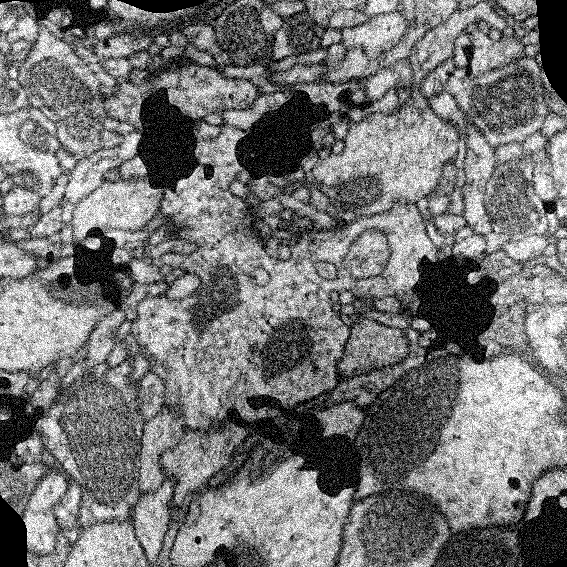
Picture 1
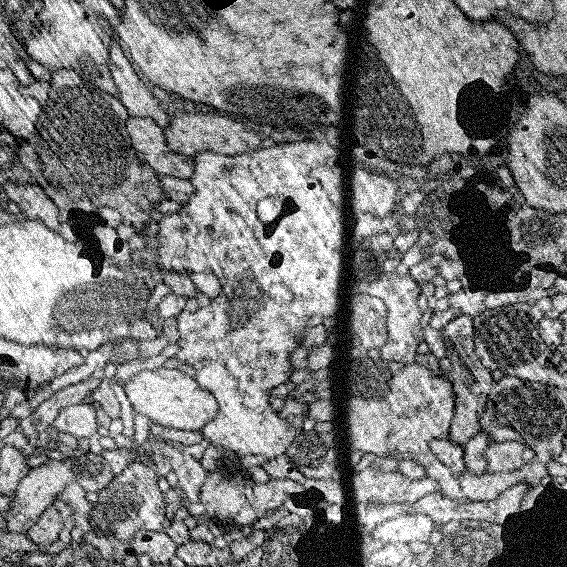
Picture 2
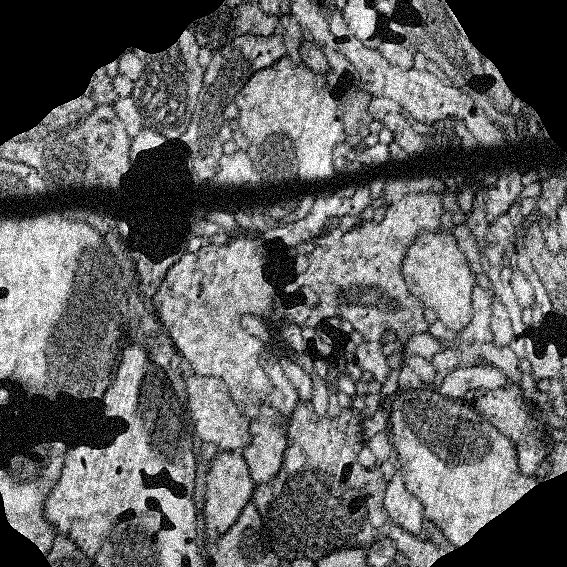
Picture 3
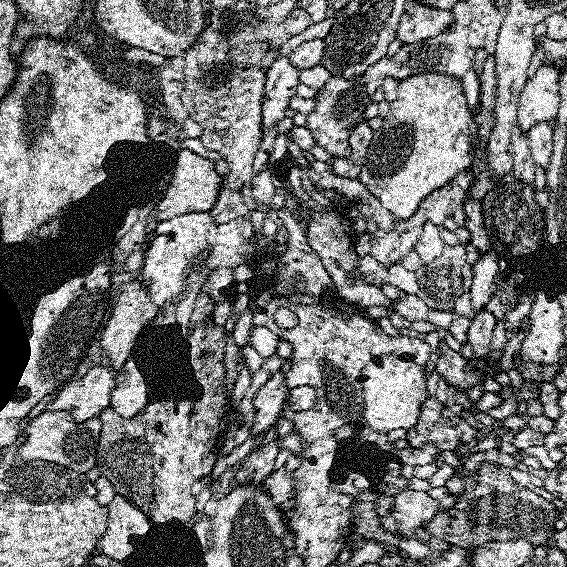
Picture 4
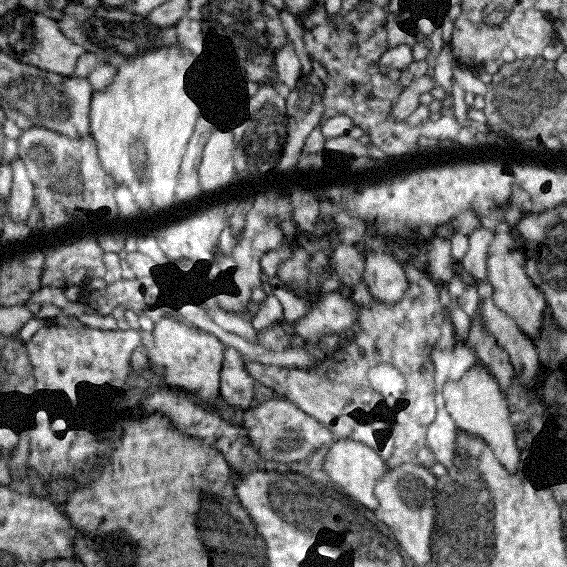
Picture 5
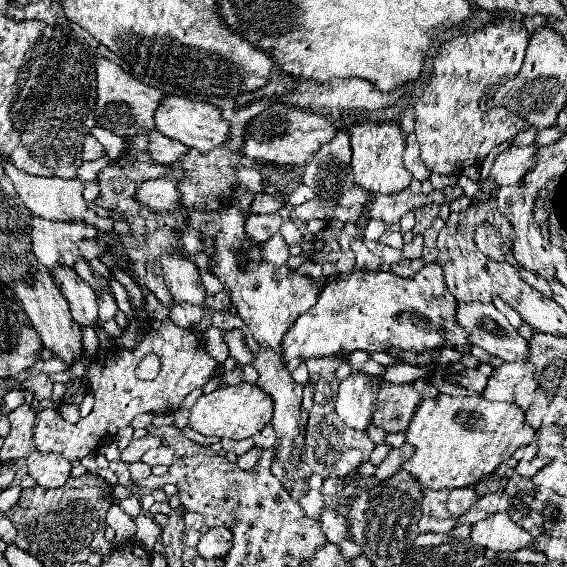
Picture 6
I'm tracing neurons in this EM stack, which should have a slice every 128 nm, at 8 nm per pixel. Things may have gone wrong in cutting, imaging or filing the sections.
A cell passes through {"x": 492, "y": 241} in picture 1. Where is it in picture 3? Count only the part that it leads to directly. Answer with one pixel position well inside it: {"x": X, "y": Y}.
{"x": 126, "y": 107}

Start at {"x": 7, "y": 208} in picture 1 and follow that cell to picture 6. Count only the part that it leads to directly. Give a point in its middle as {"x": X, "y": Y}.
{"x": 48, "y": 469}

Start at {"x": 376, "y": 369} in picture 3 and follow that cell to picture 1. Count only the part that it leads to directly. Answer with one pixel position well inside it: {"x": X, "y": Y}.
{"x": 148, "y": 273}

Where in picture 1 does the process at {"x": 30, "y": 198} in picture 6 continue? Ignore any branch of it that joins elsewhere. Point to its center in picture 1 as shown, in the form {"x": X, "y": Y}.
{"x": 38, "y": 532}

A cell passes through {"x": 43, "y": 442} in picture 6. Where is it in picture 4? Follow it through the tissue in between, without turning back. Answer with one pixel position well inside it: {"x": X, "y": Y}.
{"x": 333, "y": 344}

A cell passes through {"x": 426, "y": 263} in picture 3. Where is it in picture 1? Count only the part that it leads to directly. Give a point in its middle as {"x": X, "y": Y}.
{"x": 126, "y": 203}

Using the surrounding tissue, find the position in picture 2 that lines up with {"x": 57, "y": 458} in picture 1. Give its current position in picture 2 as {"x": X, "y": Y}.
{"x": 21, "y": 126}

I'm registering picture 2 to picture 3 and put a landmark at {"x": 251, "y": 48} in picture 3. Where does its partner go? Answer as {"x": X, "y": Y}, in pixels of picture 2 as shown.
{"x": 471, "y": 422}

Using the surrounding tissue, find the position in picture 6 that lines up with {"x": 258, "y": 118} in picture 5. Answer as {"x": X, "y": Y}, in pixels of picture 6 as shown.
{"x": 331, "y": 453}

